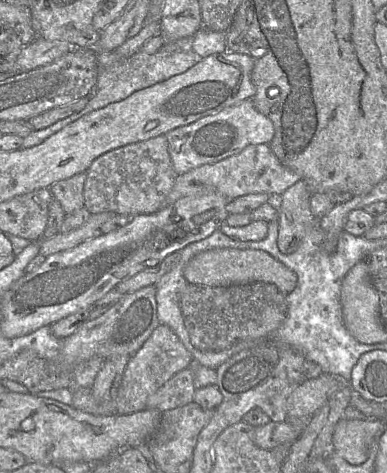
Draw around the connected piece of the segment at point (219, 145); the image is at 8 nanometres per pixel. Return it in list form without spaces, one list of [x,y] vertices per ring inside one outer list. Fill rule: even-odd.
[[[248,99],[164,135],[168,140],[173,168],[181,175],[201,165],[213,164],[236,155],[248,145],[270,144],[274,134],[272,121],[257,111],[253,100]]]

